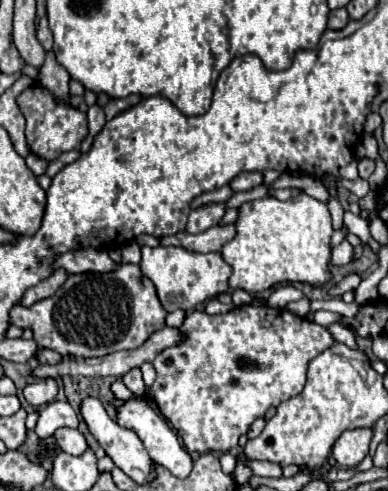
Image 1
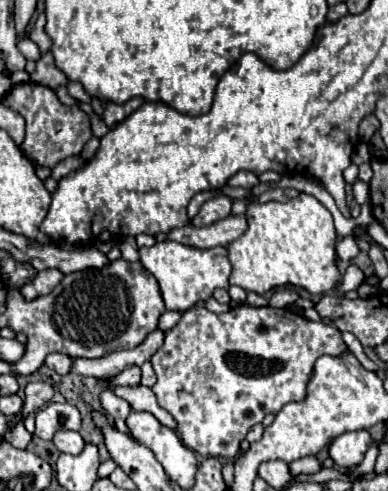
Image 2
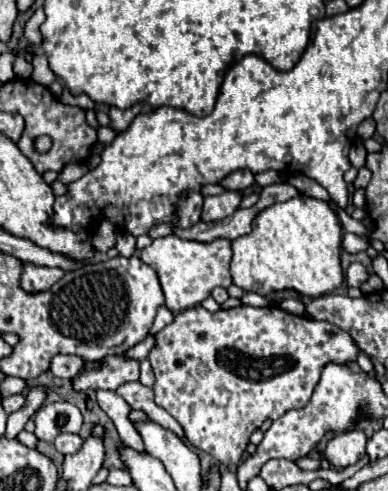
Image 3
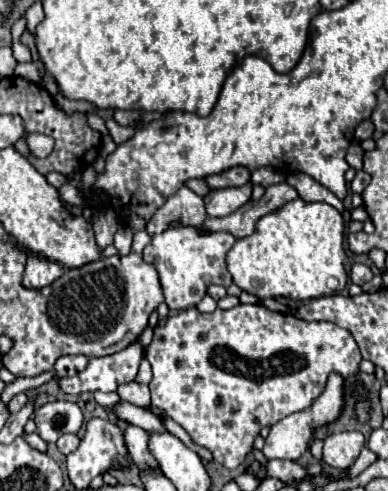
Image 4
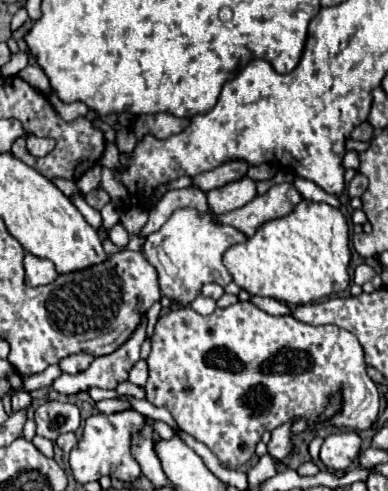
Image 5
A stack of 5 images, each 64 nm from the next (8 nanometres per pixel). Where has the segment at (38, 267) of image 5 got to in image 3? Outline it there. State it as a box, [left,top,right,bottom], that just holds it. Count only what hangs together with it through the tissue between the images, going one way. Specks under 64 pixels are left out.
[20,264,64,294]

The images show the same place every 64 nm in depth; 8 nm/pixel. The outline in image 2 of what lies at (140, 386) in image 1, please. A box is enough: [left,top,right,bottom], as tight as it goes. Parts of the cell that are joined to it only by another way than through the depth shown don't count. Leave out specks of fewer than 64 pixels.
[110,366,140,386]

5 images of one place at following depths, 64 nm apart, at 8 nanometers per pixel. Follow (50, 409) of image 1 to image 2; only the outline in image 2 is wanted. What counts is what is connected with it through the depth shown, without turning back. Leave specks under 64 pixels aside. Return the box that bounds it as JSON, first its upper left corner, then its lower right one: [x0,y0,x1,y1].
[36,402,80,440]

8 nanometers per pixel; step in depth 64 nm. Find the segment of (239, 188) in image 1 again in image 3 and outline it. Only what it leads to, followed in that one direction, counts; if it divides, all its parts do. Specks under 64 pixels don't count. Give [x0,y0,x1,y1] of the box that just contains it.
[220,172,256,190]

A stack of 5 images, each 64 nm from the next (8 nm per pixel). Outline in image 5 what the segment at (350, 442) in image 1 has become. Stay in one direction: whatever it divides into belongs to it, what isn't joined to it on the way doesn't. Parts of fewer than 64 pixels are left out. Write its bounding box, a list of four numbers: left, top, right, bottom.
[320,432,362,470]

